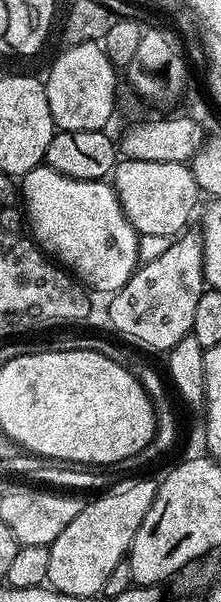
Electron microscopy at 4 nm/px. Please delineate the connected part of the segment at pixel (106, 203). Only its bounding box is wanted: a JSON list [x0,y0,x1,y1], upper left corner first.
[19,166,139,294]

